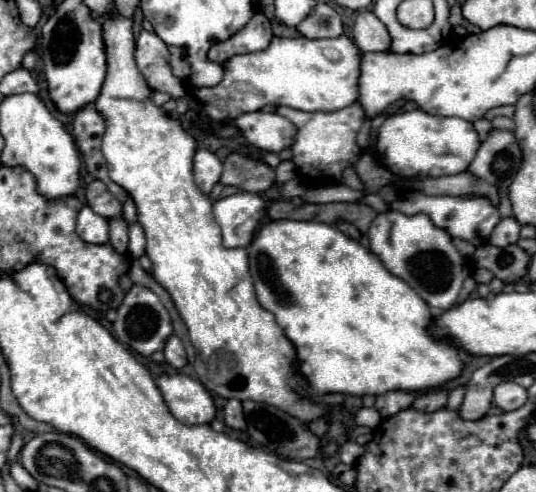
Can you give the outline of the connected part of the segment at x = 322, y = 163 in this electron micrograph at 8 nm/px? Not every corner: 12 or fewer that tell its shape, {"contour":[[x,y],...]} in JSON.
{"contour":[[358,101],[340,111],[278,107],[298,129],[302,177],[332,179],[358,161]]}

